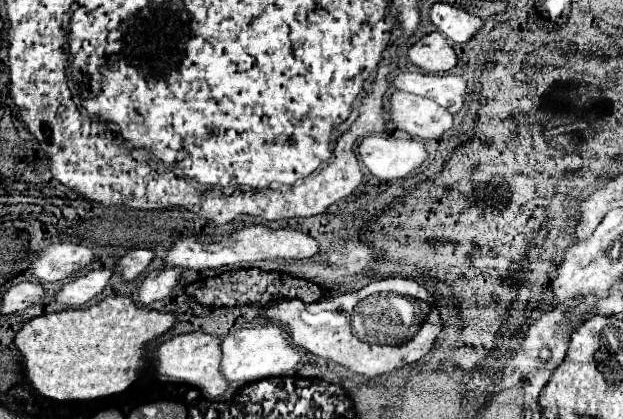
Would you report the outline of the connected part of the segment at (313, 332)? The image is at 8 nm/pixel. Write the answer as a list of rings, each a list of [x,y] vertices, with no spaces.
[[[390,277],[390,279],[372,281],[370,285],[366,285],[360,291],[334,295],[330,299],[320,299],[312,305],[306,305],[300,299],[282,299],[282,301],[274,303],[272,307],[264,309],[266,311],[264,317],[286,325],[286,331],[292,335],[292,341],[296,345],[304,347],[306,351],[310,351],[318,357],[330,359],[334,363],[340,363],[354,373],[360,373],[366,377],[376,377],[376,375],[384,375],[394,369],[420,361],[432,349],[438,333],[442,331],[440,311],[432,311],[432,319],[428,319],[428,323],[424,323],[424,327],[420,327],[420,335],[416,335],[416,339],[412,339],[412,343],[404,343],[404,347],[368,347],[368,343],[360,343],[360,339],[356,339],[356,335],[352,335],[352,327],[348,327],[348,315],[352,315],[352,307],[356,307],[356,303],[360,303],[360,299],[364,299],[364,295],[376,295],[376,291],[396,291],[396,295],[416,295],[416,299],[434,299],[434,295],[418,281],[406,279],[406,277]]]

